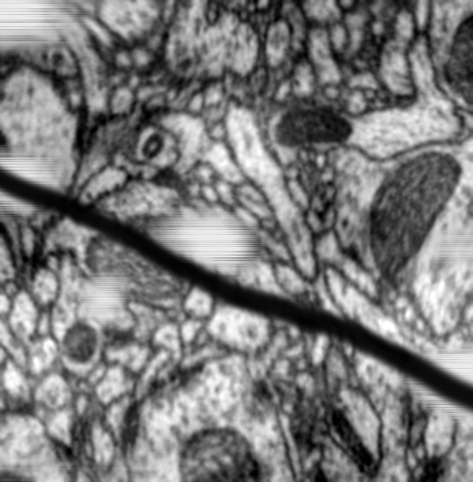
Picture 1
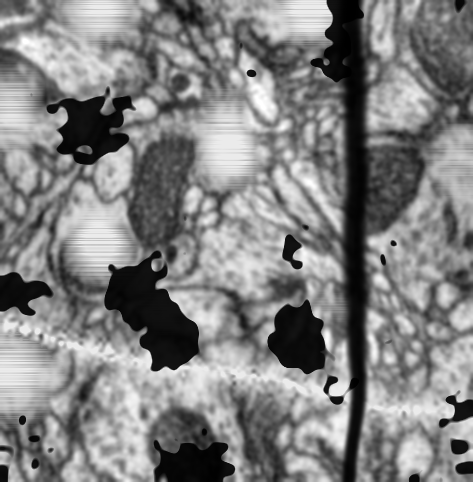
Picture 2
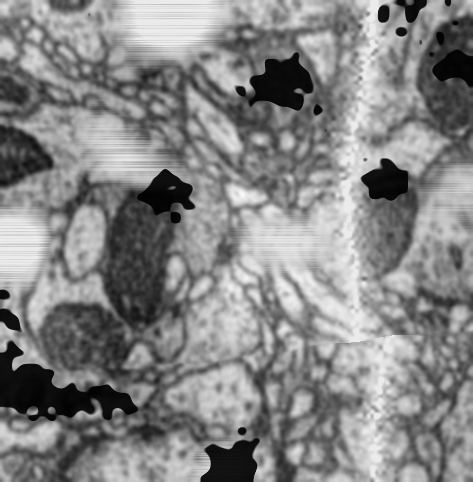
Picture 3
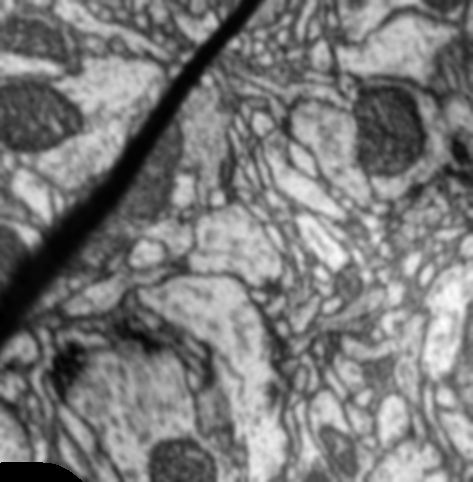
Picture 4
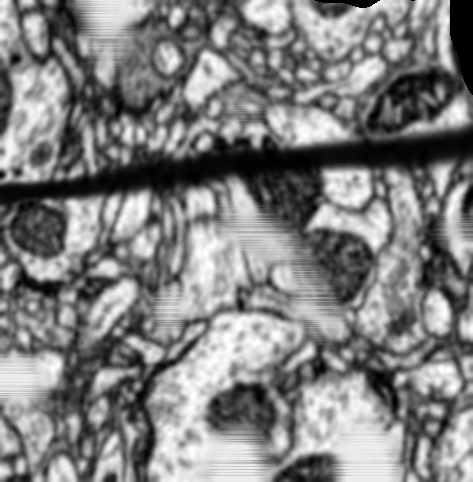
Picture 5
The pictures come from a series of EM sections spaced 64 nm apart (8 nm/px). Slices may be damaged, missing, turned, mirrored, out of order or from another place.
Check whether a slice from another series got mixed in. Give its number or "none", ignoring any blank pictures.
none

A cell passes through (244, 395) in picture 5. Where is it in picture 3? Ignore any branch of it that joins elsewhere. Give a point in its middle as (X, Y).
(228, 395)

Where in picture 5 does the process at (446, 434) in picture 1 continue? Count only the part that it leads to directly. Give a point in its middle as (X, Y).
(61, 479)

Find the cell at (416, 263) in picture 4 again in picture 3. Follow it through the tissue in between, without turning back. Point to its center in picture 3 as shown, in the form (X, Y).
(428, 387)

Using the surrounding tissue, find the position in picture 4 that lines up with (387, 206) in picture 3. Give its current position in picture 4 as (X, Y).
(388, 100)

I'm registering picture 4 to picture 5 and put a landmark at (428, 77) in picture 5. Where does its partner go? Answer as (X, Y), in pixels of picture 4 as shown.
(19, 25)

